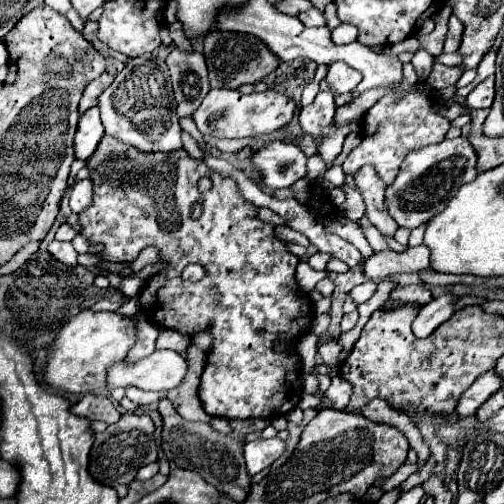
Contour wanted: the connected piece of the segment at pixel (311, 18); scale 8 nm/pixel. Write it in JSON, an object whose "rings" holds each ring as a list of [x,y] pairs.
{"rings":[[[310,7],[308,11],[300,13],[300,21],[302,21],[306,27],[320,27],[320,25],[326,25],[324,13],[320,13],[316,7]]]}

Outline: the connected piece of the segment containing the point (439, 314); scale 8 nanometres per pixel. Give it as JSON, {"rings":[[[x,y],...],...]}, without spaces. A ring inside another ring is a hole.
{"rings":[[[444,293],[440,297],[436,297],[434,301],[422,305],[418,317],[412,323],[414,335],[416,337],[428,337],[438,325],[448,321],[452,317],[452,313],[454,313],[454,307],[456,307],[458,299],[460,299],[460,295]]]}

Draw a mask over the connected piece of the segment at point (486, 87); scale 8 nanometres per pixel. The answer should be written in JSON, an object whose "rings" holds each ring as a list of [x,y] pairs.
{"rings":[[[486,77],[476,89],[466,97],[468,107],[490,107],[494,101],[494,77]]]}

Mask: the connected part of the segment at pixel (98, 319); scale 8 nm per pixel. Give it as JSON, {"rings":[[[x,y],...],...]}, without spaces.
{"rings":[[[91,309],[80,311],[66,327],[62,327],[54,347],[48,351],[46,383],[66,389],[70,393],[90,393],[96,389],[106,389],[106,375],[114,363],[126,359],[130,347],[138,343],[138,321],[126,317],[118,311],[94,312]]]}

